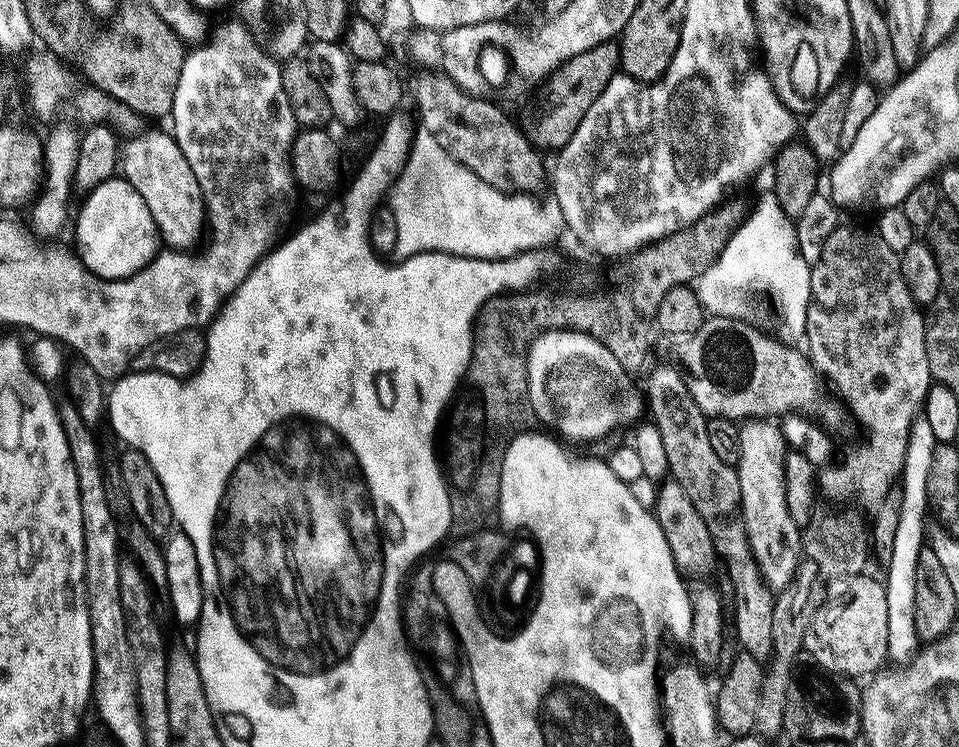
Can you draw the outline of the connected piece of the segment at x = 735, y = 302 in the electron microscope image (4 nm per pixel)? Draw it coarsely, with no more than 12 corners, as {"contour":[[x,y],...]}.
{"contour":[[753,207],[694,284],[709,315],[806,318],[795,223]]}

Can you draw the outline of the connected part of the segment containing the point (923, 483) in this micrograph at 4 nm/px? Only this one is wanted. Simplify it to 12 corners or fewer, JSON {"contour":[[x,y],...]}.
{"contour":[[912,419],[902,473],[902,511],[886,565],[888,657],[917,647],[918,554],[936,439]]}

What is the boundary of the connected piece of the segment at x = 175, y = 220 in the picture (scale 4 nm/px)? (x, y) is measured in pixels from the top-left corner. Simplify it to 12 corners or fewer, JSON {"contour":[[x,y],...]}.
{"contour":[[136,134],[122,176],[150,206],[161,241],[192,250],[204,202],[171,135]]}

